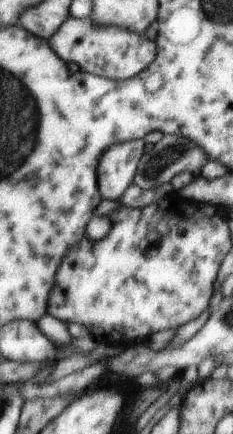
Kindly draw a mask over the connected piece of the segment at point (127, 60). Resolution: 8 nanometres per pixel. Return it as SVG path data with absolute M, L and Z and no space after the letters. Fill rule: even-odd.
M69 18L51 38L53 50L70 66L81 66L85 72L105 76L116 81L127 80L146 74L156 59L158 44L147 36L119 26L95 26L93 18ZM149 66L149 68L147 68Z

